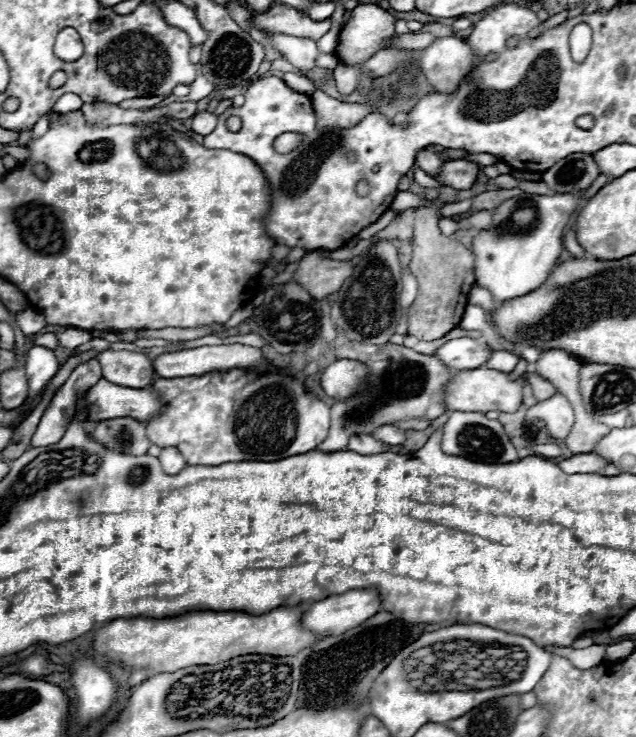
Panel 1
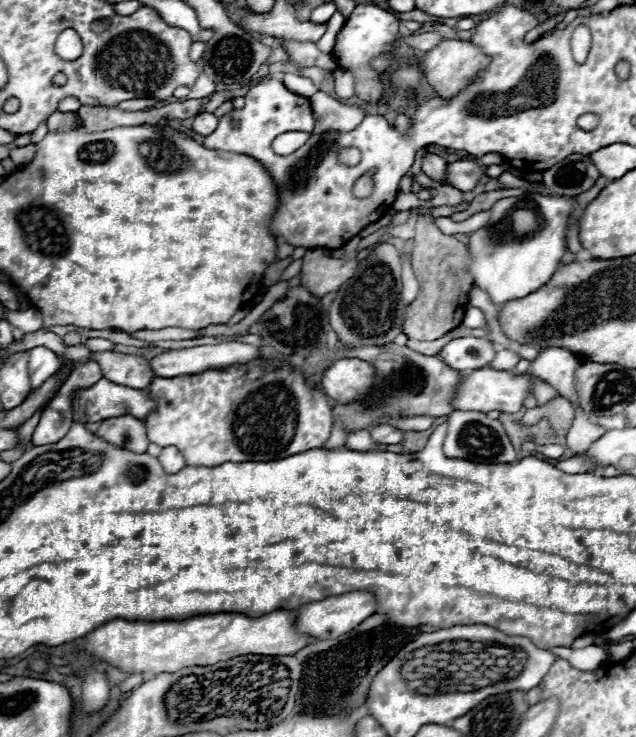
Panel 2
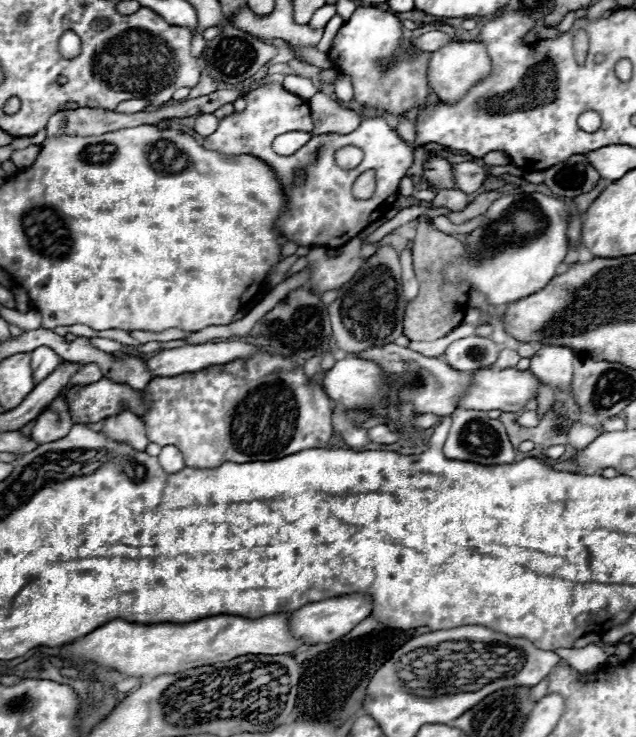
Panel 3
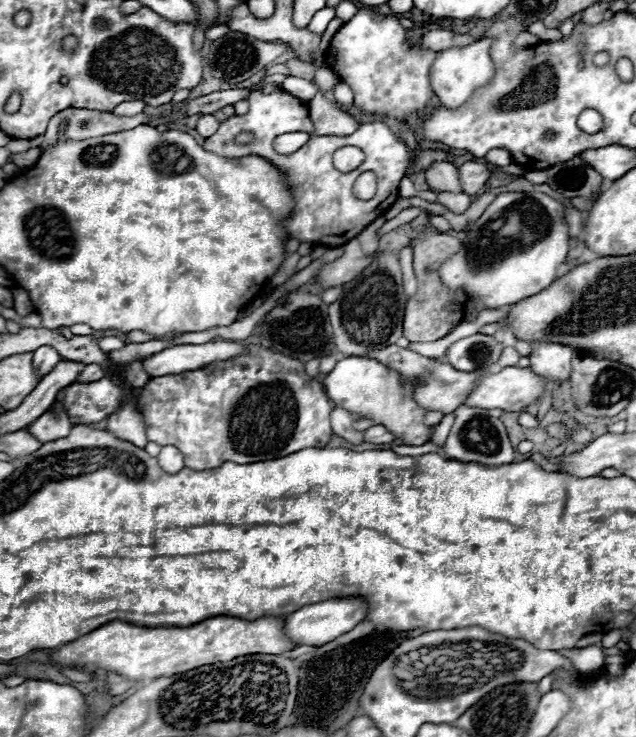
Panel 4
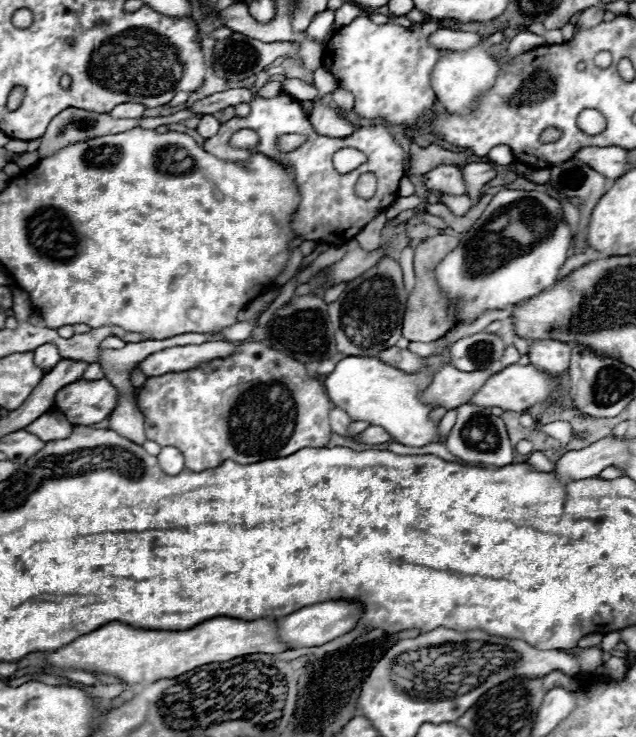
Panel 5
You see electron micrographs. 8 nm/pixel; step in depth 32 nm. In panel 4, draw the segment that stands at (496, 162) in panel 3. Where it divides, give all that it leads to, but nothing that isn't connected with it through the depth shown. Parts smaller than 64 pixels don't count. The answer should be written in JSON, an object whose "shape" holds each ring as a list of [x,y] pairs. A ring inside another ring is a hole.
{"shape":[[[494,148],[486,154],[486,162],[492,166],[508,166],[512,164],[512,156],[506,148]]]}

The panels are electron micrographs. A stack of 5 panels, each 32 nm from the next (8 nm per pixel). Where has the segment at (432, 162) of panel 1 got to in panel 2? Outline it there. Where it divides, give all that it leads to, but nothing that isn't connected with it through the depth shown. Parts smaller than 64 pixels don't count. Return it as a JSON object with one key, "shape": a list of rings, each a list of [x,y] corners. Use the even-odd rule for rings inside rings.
{"shape":[[[426,154],[424,160],[422,160],[422,170],[434,182],[438,182],[442,186],[450,186],[450,182],[448,182],[448,162],[442,156]]]}

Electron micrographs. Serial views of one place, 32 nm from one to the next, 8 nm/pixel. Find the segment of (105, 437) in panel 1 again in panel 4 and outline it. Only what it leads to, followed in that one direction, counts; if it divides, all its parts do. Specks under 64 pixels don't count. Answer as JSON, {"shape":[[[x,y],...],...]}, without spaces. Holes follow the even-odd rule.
{"shape":[[[124,400],[120,404],[120,408],[112,416],[108,416],[106,430],[116,434],[118,438],[132,442],[134,446],[140,446],[140,448],[144,448],[144,444],[148,442],[146,430],[144,430],[144,418],[136,410],[132,400]]]}

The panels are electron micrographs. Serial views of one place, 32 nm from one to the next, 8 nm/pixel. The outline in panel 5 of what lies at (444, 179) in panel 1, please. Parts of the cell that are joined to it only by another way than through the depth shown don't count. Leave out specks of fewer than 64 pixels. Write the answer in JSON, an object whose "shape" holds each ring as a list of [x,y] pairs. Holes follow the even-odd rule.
{"shape":[[[472,162],[472,164],[462,166],[462,174],[464,174],[464,182],[468,186],[468,194],[470,194],[472,202],[476,204],[476,200],[480,200],[482,186],[488,184],[492,178],[496,178],[498,170],[490,162]]]}

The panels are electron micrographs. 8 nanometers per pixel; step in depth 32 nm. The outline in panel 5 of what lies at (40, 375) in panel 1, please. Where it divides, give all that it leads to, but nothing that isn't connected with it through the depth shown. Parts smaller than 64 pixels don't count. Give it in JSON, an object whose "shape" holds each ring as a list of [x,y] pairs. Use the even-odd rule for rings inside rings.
{"shape":[[[42,344],[34,350],[34,358],[36,358],[36,364],[44,370],[50,370],[52,366],[56,366],[56,362],[62,358],[58,354],[58,348],[54,344]]]}

